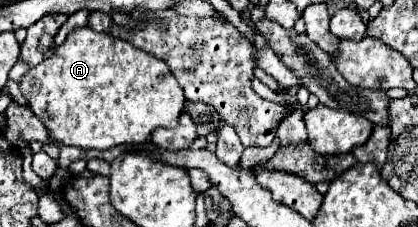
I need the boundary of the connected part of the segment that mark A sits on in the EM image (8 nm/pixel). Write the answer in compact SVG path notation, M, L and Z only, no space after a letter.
M89 25L71 31L51 57L29 69L19 81L19 91L27 99L31 111L45 123L53 139L81 149L111 149L123 143L145 143L153 129L175 127L185 103L183 89L165 61L159 61L129 41L109 33L97 33Z

